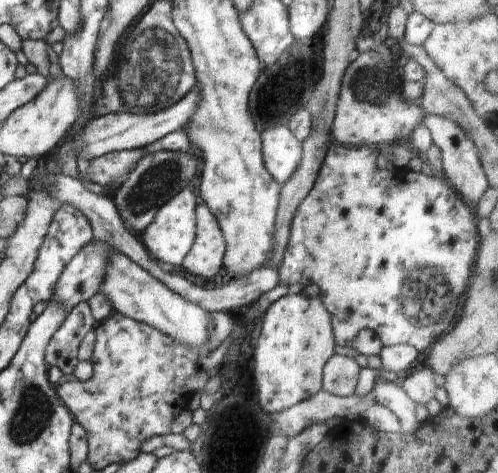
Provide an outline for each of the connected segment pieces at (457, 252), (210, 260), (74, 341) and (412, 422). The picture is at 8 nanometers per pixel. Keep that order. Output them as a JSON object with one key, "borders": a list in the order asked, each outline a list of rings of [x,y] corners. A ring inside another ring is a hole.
{"borders":[[[[334,140],[331,141],[314,186],[302,199],[298,210],[294,213],[286,252],[278,270],[280,272],[278,284],[284,284],[284,286],[302,284],[305,287],[316,284],[318,286],[320,293],[317,298],[330,313],[336,346],[352,347],[354,336],[358,336],[360,330],[368,329],[378,335],[383,346],[409,344],[414,346],[418,352],[424,352],[432,342],[449,331],[449,324],[452,324],[452,318],[456,316],[460,294],[469,286],[480,242],[477,230],[478,221],[473,207],[465,202],[449,183],[445,183],[438,176],[427,176],[410,168],[396,168],[393,172],[387,168],[379,169],[376,165],[378,155],[379,149],[376,148],[347,147]]],[[[205,204],[196,207],[196,236],[182,267],[203,278],[214,278],[223,266],[225,246],[218,221]]],[[[81,302],[71,308],[62,322],[62,326],[50,338],[44,362],[48,368],[58,368],[65,379],[72,378],[78,364],[77,351],[85,334],[93,328],[94,317],[87,302]]],[[[383,375],[376,378],[371,393],[374,394],[376,404],[385,406],[396,414],[401,426],[400,432],[404,436],[414,434],[420,428],[422,422],[416,417],[417,404],[408,398],[408,394],[392,377]]]]}

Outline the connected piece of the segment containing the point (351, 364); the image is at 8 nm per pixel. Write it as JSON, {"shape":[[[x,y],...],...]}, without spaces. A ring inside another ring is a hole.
{"shape":[[[334,353],[323,368],[322,390],[339,397],[354,395],[360,369],[352,357]]]}

